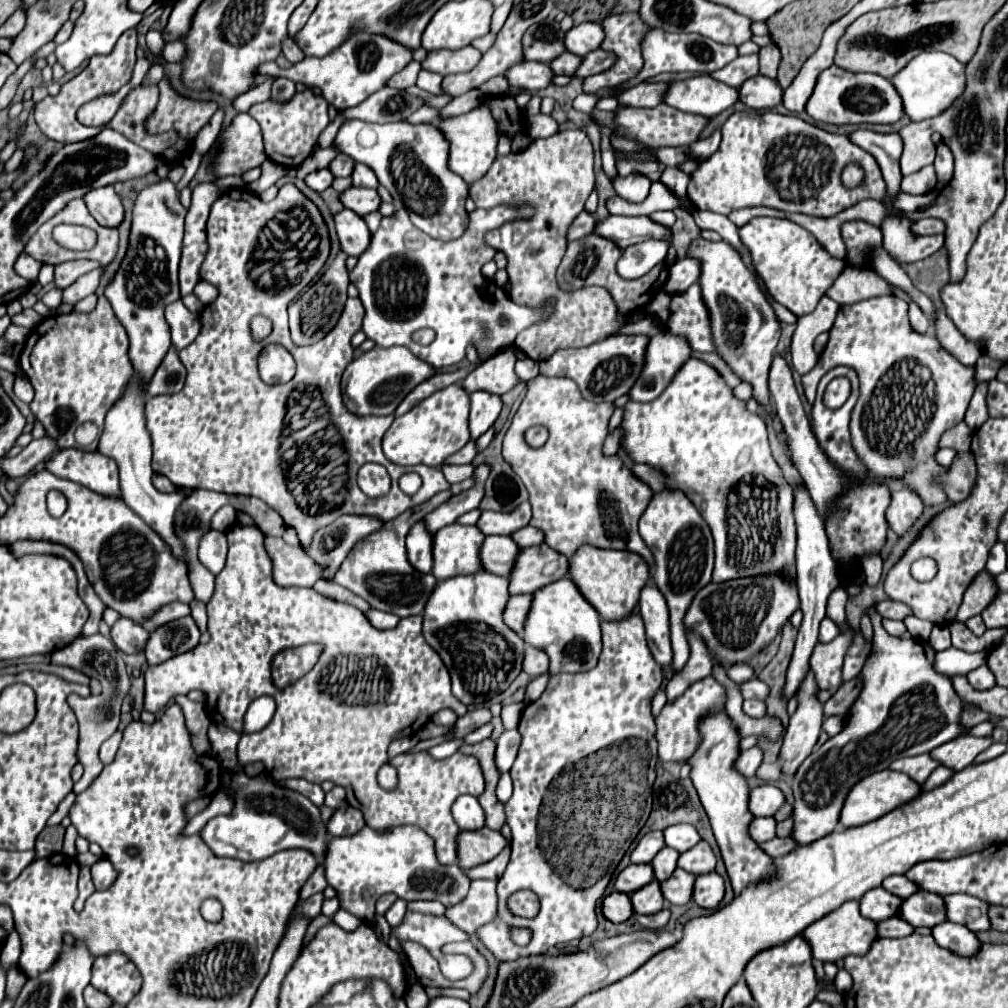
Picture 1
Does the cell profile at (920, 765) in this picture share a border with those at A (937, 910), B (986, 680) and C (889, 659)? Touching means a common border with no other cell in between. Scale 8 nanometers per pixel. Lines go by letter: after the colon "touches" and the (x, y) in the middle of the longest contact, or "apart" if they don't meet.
A: apart
B: apart
C: touches (908, 756)

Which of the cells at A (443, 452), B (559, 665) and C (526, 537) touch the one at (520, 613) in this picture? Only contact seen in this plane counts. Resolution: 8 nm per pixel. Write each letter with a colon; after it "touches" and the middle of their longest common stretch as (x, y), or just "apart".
A: apart
B: touches (527, 613)
C: apart

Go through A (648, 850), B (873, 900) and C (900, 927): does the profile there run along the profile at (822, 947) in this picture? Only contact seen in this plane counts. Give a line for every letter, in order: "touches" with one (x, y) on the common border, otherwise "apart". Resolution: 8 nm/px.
A: apart
B: touches (863, 915)
C: touches (876, 929)

